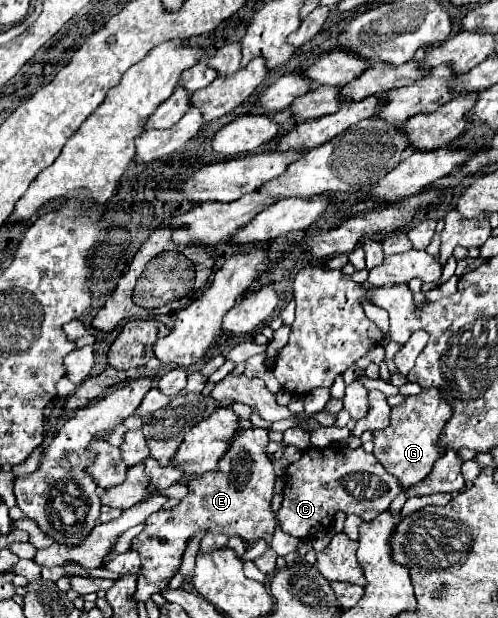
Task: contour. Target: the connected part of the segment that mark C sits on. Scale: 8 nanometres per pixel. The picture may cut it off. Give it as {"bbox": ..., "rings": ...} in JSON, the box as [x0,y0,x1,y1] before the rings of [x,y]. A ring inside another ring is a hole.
{"bbox":[276,445,402,539],"rings":[[[343,445],[336,448],[326,447],[326,449],[308,447],[302,455],[304,457],[300,461],[292,463],[286,469],[284,501],[276,513],[282,531],[296,539],[314,537],[320,529],[328,529],[334,521],[336,511],[342,511],[346,515],[354,513],[360,519],[370,521],[374,515],[386,511],[390,503],[394,501],[394,497],[402,491],[402,487],[398,485],[398,479],[390,475],[376,457],[364,451],[362,447],[354,450]],[[356,475],[360,475],[360,495],[352,495],[354,491],[352,477]]]}

